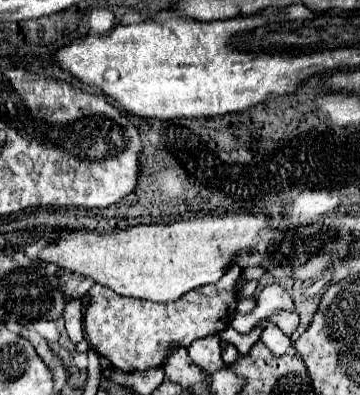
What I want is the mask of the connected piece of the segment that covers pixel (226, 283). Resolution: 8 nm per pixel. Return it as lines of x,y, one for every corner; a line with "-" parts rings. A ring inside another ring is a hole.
241,266
227,268
227,274
217,284
207,284
187,292
175,302
149,302
117,296
113,290
93,284
89,288
89,306
85,310
85,334
91,348
105,356
115,368
127,370
149,370
159,368
171,350
189,346
195,338
219,334
231,324
237,308
237,280

